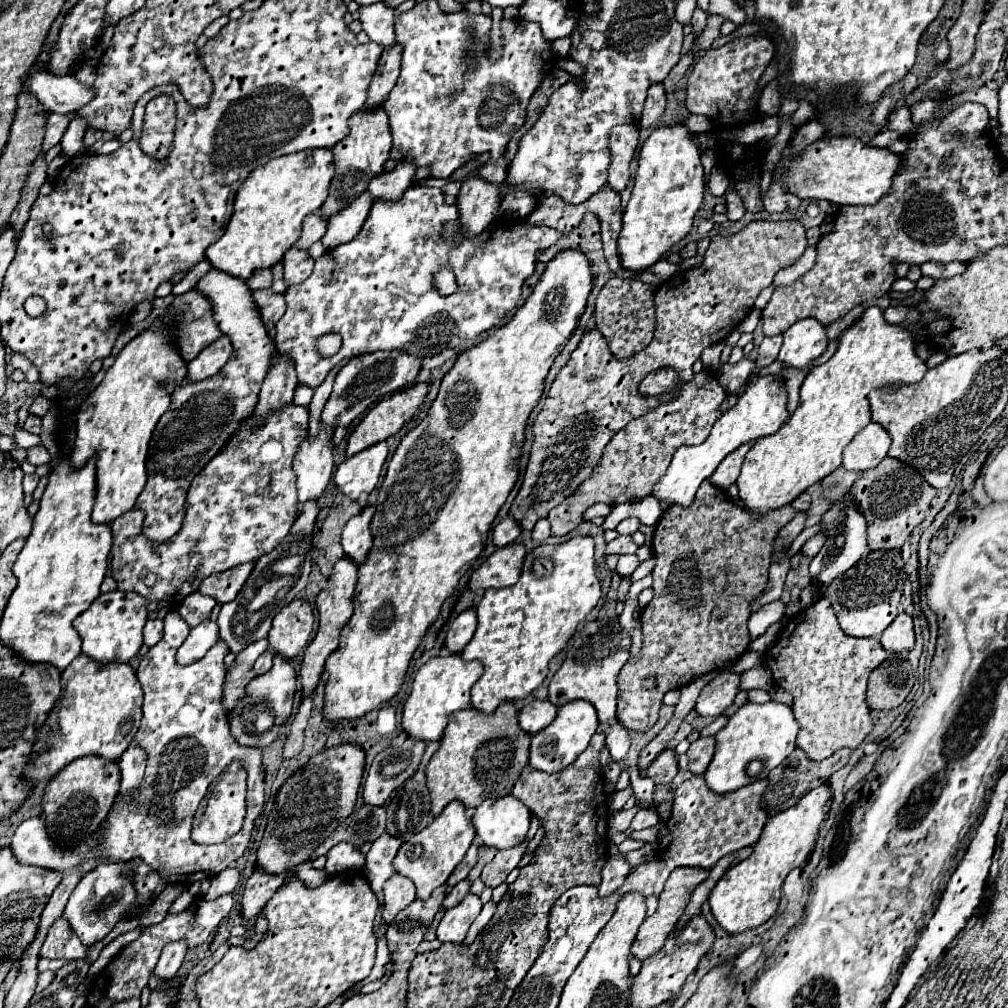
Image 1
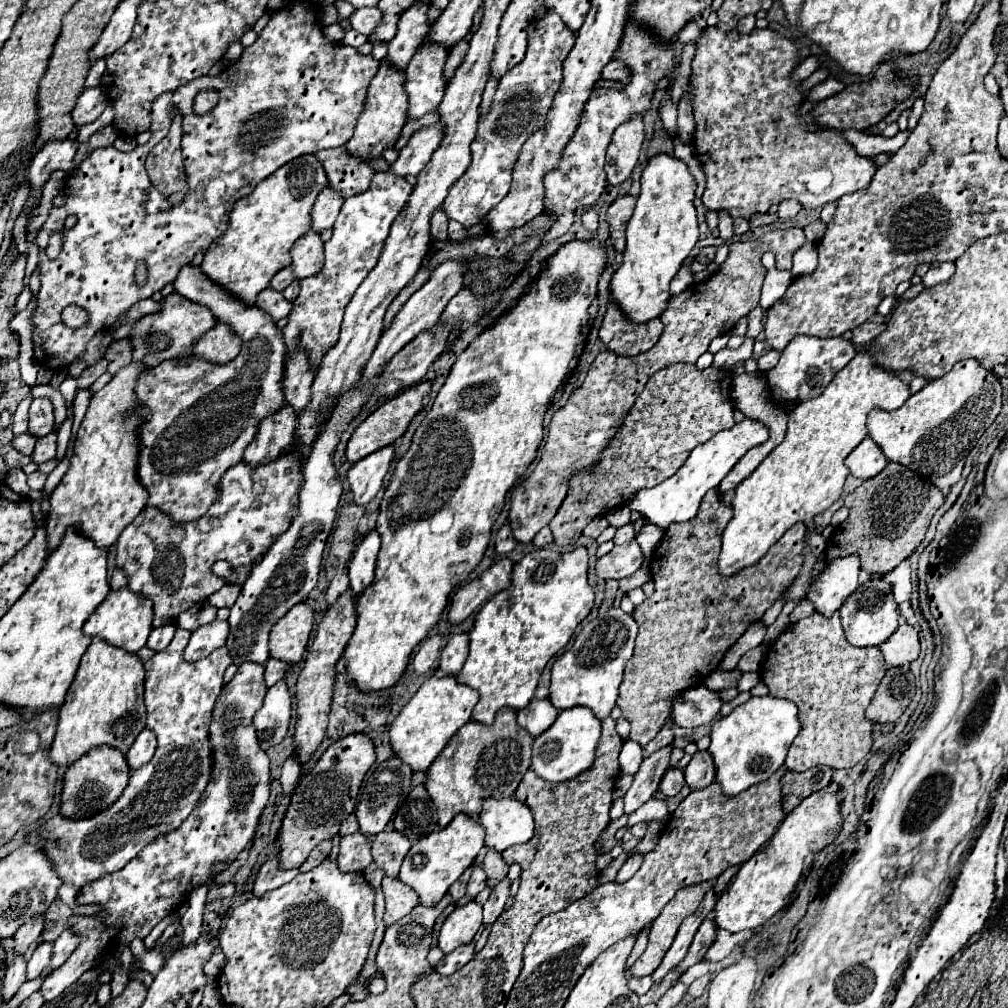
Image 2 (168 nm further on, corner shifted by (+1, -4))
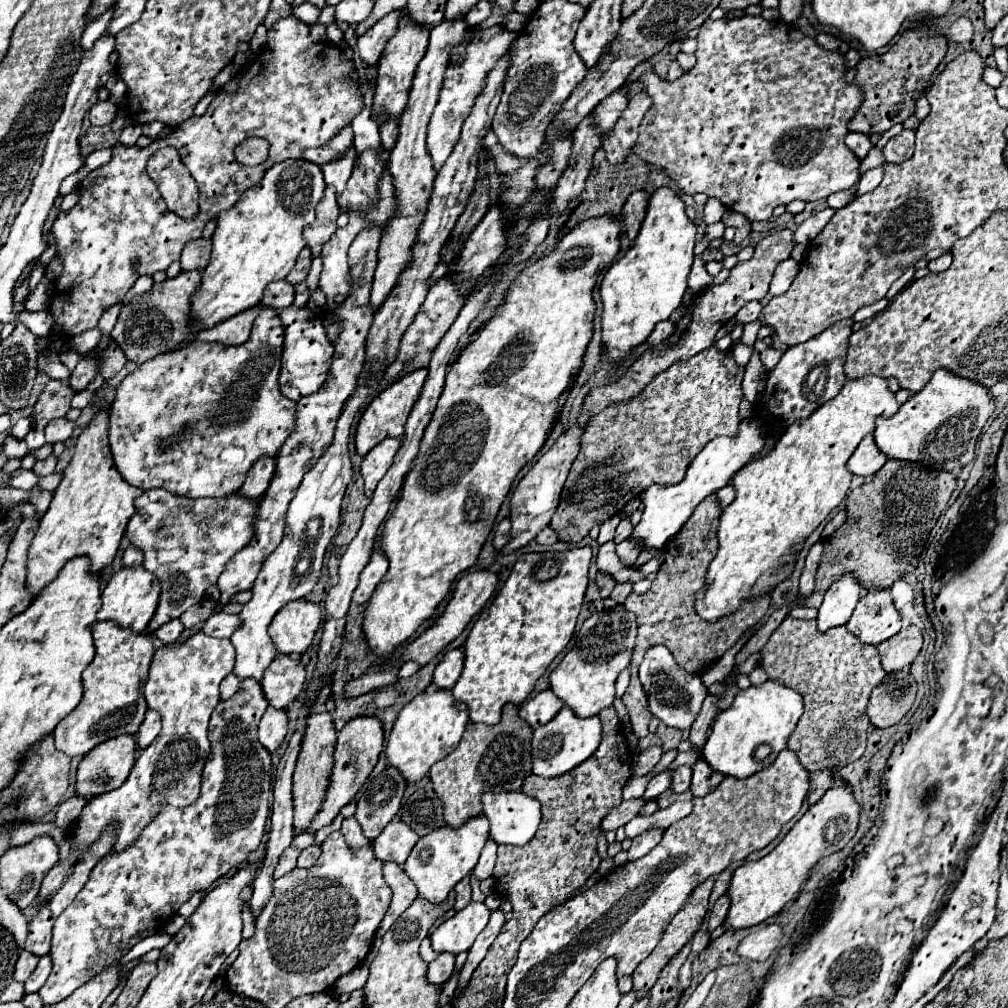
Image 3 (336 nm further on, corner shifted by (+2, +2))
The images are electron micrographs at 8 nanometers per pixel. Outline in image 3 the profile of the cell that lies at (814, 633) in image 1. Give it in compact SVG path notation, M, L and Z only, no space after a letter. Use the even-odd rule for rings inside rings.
M787 617L773 631L771 639L759 653L761 653L761 667L765 669L765 673L771 679L783 681L787 683L787 687L799 691L805 701L805 711L789 737L789 749L797 753L799 761L809 771L819 771L819 769L835 771L857 761L865 753L867 729L871 727L865 715L865 707L867 707L871 689L877 687L885 677L885 671L879 663L877 647L861 643L855 635L847 631L847 627L835 627L835 629L829 629L827 633L819 633L815 619L803 621L803 619Z

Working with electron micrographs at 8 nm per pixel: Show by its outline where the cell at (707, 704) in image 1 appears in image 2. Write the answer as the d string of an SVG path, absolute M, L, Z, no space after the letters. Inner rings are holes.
M700 685L682 693L682 699L672 707L672 719L680 727L698 727L712 723L722 707L722 697L718 691L710 691Z

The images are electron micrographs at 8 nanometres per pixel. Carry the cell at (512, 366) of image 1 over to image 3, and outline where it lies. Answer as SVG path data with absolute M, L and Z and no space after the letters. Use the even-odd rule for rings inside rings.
M611 213L575 225L549 255L517 275L499 311L491 315L449 367L445 389L421 439L419 455L405 477L399 505L385 523L383 551L389 559L389 571L371 595L363 623L367 643L377 657L387 657L397 645L407 641L433 615L455 577L477 561L519 469L543 447L559 401L581 369L583 355L593 337L595 301L591 293L601 267L611 265L619 253L619 239L621 223Z

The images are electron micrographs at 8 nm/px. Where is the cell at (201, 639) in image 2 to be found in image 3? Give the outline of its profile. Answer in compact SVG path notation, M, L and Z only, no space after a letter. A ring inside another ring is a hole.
M231 613L211 615L203 627L203 633L209 637L229 637L239 627L239 617Z

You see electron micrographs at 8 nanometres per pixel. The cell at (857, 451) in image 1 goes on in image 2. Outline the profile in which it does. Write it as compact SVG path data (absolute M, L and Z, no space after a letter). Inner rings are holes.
M866 437L848 457L846 457L846 467L850 469L852 477L858 479L870 479L878 475L886 467L888 459L884 457L882 449L874 443L872 437Z

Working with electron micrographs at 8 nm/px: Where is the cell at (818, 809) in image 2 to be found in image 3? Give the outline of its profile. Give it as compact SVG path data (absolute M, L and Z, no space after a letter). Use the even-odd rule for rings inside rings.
M831 787L821 801L809 807L809 811L791 827L785 839L763 859L743 863L735 869L729 897L731 907L727 913L727 925L733 929L747 929L763 923L765 919L777 915L789 901L799 897L803 883L809 877L813 865L831 853L841 851L857 833L859 827L859 811L853 791L849 787Z

